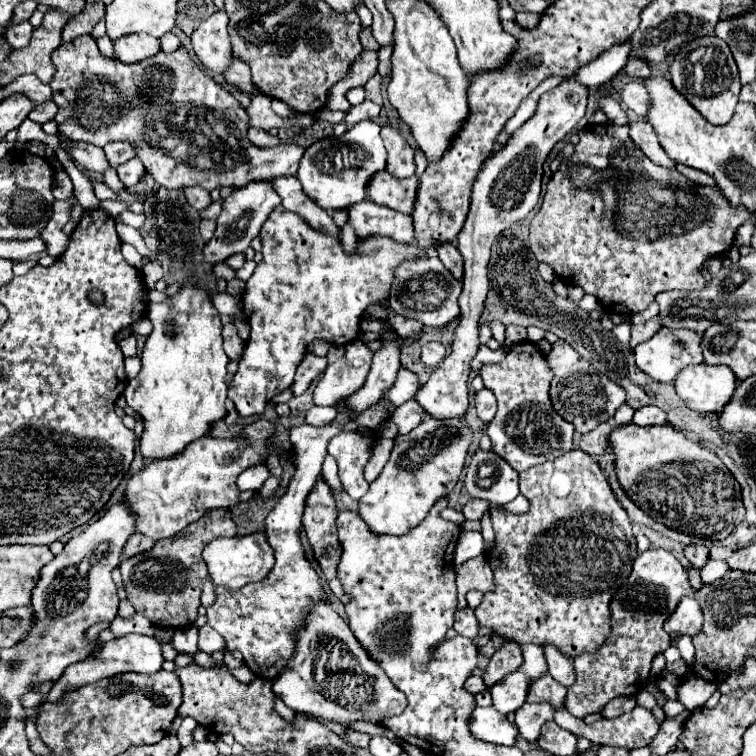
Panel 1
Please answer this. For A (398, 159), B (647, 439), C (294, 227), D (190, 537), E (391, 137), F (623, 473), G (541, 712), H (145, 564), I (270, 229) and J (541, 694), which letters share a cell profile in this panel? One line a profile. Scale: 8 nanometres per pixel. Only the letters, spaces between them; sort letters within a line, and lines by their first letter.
A E
B F
C I
D H
G
J

